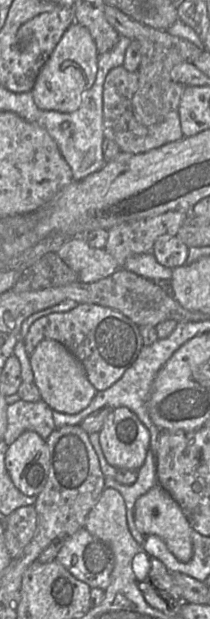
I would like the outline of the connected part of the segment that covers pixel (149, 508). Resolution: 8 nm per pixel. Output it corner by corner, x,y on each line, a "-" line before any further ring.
155,485
136,500
133,518
139,533
144,536
156,535
160,537
178,561
187,563
191,560
193,555
191,534
194,530
179,505
160,485

